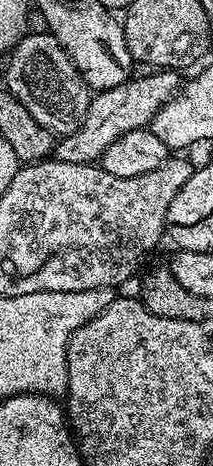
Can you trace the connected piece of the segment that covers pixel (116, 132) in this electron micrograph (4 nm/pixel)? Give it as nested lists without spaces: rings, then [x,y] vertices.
[[[150,70],[147,73],[147,76],[135,75],[120,86],[112,86],[103,92],[95,91],[79,128],[55,143],[53,159],[73,164],[93,164],[101,161],[104,150],[108,150],[112,142],[124,138],[124,134],[149,128],[152,118],[156,118],[164,105],[178,94],[180,79],[179,73],[174,70]]]

